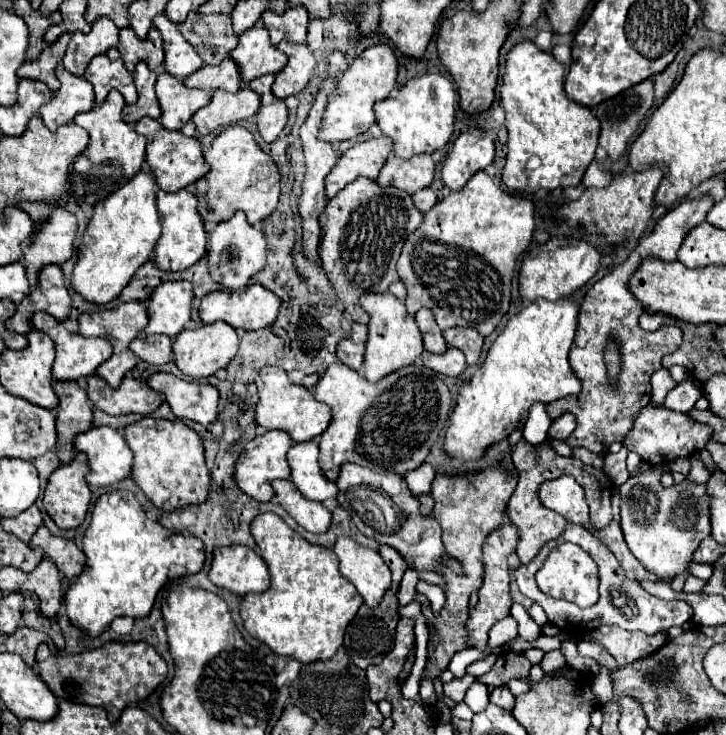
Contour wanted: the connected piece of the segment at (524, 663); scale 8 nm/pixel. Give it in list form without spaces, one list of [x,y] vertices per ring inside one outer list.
[[[502,653],[496,659],[496,665],[492,667],[490,673],[478,677],[480,683],[484,685],[492,685],[492,687],[500,687],[506,685],[510,679],[528,679],[530,673],[530,661],[522,655],[522,653]]]

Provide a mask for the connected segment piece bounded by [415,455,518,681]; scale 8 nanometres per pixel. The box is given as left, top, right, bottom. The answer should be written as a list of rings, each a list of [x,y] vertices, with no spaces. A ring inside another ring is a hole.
[[[510,457],[502,461],[502,465],[494,465],[480,473],[460,475],[460,477],[448,477],[448,475],[436,475],[432,483],[432,499],[434,499],[434,519],[442,527],[442,543],[444,553],[450,559],[456,559],[462,565],[460,575],[454,571],[440,571],[444,577],[444,591],[446,591],[446,605],[442,607],[440,615],[433,615],[430,610],[429,601],[420,593],[416,593],[415,599],[421,603],[421,612],[427,623],[434,629],[430,631],[428,641],[428,661],[424,667],[422,679],[436,679],[450,663],[452,655],[466,645],[468,641],[468,601],[474,591],[482,585],[482,545],[486,537],[500,527],[500,523],[506,517],[506,503],[516,487],[518,477],[512,475],[514,465],[510,463]]]

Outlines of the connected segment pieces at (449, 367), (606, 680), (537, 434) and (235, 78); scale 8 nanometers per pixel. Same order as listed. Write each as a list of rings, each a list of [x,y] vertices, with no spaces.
[[[454,347],[446,349],[442,355],[426,353],[426,355],[424,355],[424,365],[426,365],[428,369],[436,371],[438,375],[446,375],[446,377],[458,377],[458,375],[466,369],[464,353],[456,351]]]
[[[600,666],[600,673],[592,678],[592,690],[599,697],[598,705],[600,703],[601,707],[604,708],[607,703],[613,701],[613,685],[610,680],[610,671],[604,666]]]
[[[536,403],[530,409],[530,417],[524,425],[524,439],[532,445],[540,445],[548,439],[548,429],[550,429],[550,419],[546,413],[546,405]]]
[[[226,57],[220,65],[200,67],[196,73],[192,73],[184,79],[184,85],[204,89],[208,93],[212,93],[216,89],[236,93],[240,89],[240,71],[238,71],[236,63],[230,57]]]

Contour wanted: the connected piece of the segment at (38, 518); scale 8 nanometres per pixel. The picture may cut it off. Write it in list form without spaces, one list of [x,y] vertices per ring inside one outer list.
[[[32,505],[28,511],[22,511],[20,515],[12,517],[12,519],[2,519],[4,531],[14,533],[24,543],[28,543],[32,539],[32,535],[36,533],[36,529],[40,525],[42,525],[42,513],[36,505]]]

